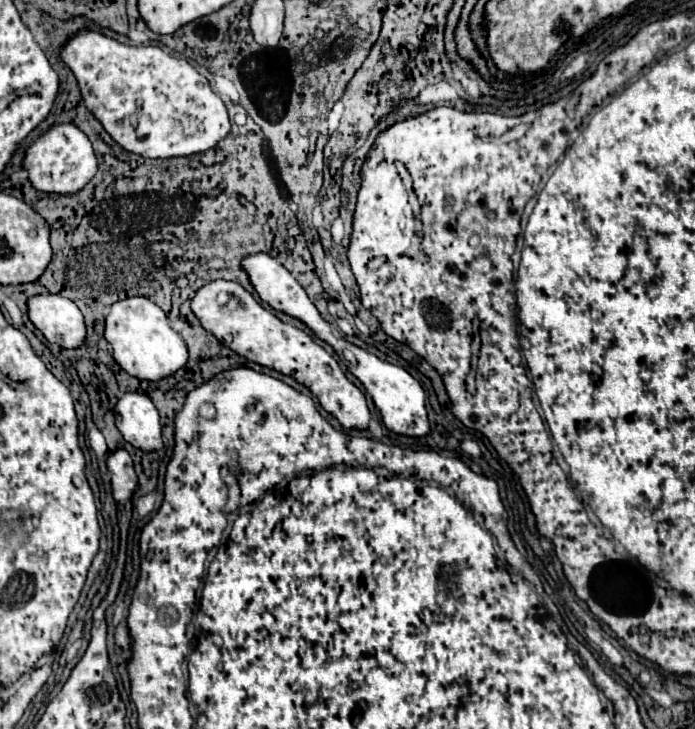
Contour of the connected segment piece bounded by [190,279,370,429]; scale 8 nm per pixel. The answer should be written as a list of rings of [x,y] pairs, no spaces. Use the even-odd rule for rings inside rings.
[[[224,279],[210,281],[196,291],[190,301],[190,309],[200,319],[202,327],[220,343],[234,349],[234,353],[278,373],[290,375],[298,383],[308,387],[318,397],[322,409],[334,415],[344,429],[368,427],[370,411],[366,405],[366,397],[354,383],[348,381],[338,361],[328,355],[308,333],[282,323],[274,313],[266,311],[242,285]]]

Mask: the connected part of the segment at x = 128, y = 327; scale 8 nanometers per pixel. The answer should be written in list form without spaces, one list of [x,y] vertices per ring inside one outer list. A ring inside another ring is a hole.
[[[130,297],[110,305],[104,325],[104,339],[112,347],[114,361],[132,377],[158,381],[172,375],[188,361],[184,339],[172,331],[166,313],[146,297]]]

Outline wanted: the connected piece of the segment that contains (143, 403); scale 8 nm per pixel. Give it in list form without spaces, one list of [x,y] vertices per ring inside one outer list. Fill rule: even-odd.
[[[124,393],[116,403],[116,427],[124,441],[142,451],[162,447],[160,417],[154,403],[142,393]]]

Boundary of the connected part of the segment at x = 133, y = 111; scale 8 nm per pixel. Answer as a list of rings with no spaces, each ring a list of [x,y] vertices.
[[[82,29],[62,45],[60,57],[74,73],[86,109],[102,123],[104,131],[130,153],[138,153],[146,159],[194,155],[212,149],[230,131],[226,107],[210,89],[206,77],[200,75],[186,59],[172,57],[160,47],[130,47],[98,31]]]

